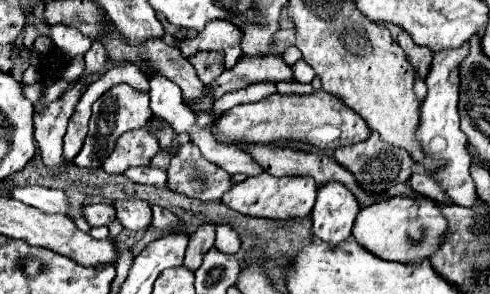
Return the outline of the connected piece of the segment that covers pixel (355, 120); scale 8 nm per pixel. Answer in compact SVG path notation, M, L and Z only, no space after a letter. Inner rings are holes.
M320 90L312 94L272 94L260 102L242 104L228 110L212 122L214 138L220 144L274 144L274 142L308 142L324 152L332 152L340 146L362 142L370 136L366 120L352 108L342 104L336 96Z

